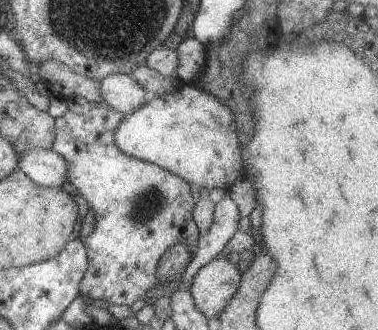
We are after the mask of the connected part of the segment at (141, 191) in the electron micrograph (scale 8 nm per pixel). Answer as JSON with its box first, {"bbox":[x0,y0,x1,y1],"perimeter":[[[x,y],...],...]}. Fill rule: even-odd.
{"bbox":[51,103,200,312],"perimeter":[[[103,103],[93,104],[82,114],[67,110],[55,118],[55,135],[51,146],[67,162],[66,188],[80,193],[95,212],[94,228],[83,241],[87,269],[79,282],[79,294],[88,301],[96,299],[108,302],[118,312],[142,299],[144,292],[157,284],[157,262],[167,248],[176,243],[185,243],[191,246],[193,254],[200,235],[192,216],[196,198],[193,187],[167,170],[129,157],[116,148],[113,130],[123,116]]]}

